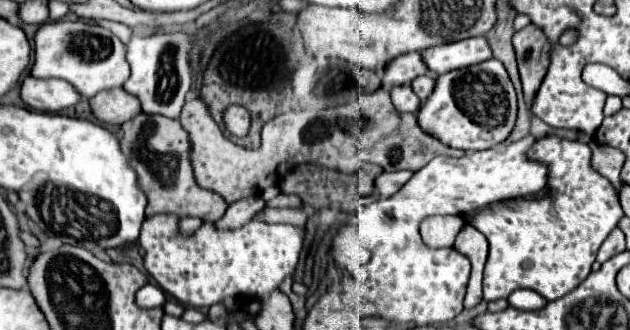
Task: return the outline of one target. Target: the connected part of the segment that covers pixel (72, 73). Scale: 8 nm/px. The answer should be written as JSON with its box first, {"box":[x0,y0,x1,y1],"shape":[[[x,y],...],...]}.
{"box":[31,22,129,98],"shape":[[[47,22],[35,34],[35,64],[31,68],[35,78],[61,78],[71,82],[85,98],[93,98],[101,90],[121,88],[129,78],[129,64],[125,60],[125,46],[121,40],[93,24],[93,22]]]}

